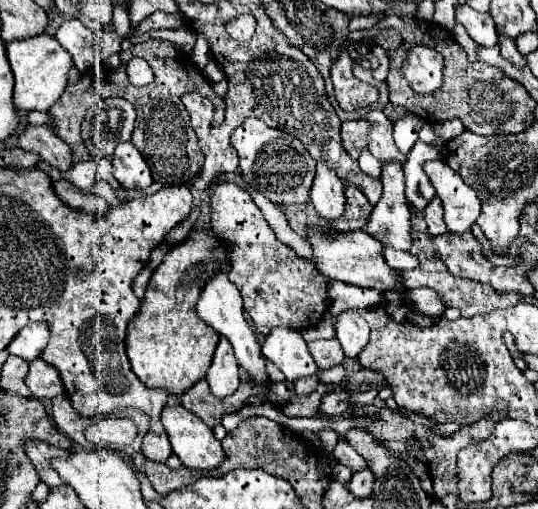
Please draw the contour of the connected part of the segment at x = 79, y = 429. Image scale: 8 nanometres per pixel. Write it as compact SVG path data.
M60 395L56 399L52 399L52 417L56 427L66 433L74 443L86 447L88 439L84 437L84 431L90 427L90 419L88 417L80 417L72 405L68 405L70 399L66 395Z

